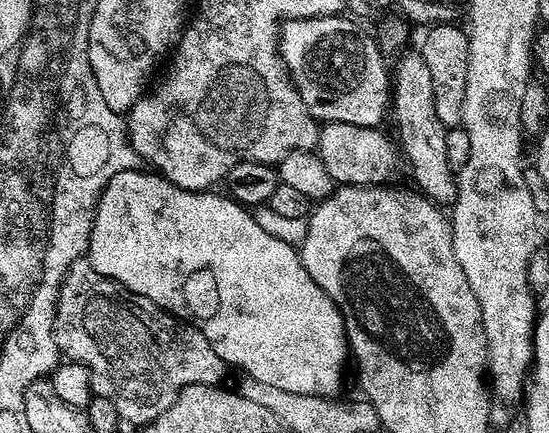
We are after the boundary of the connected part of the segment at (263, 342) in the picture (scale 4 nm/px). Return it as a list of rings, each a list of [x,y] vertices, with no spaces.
[[[140,170],[115,173],[115,177],[111,177],[111,181],[101,191],[97,212],[93,218],[93,231],[89,234],[87,258],[91,266],[99,274],[108,275],[128,291],[147,297],[157,307],[162,307],[177,319],[191,321],[193,326],[203,333],[203,337],[211,341],[211,349],[219,353],[221,360],[230,368],[242,367],[248,378],[263,385],[275,385],[275,389],[283,389],[283,393],[336,396],[336,391],[341,387],[341,374],[345,371],[345,359],[347,363],[351,355],[349,340],[345,338],[345,322],[331,297],[327,297],[327,293],[323,293],[323,289],[319,289],[319,285],[315,285],[315,281],[307,273],[298,248],[287,241],[279,241],[279,237],[271,237],[271,233],[263,233],[262,227],[255,221],[252,210],[236,203],[228,194],[213,195],[212,190],[185,191],[182,187],[175,186],[170,179],[162,179],[160,174],[141,174]]]

